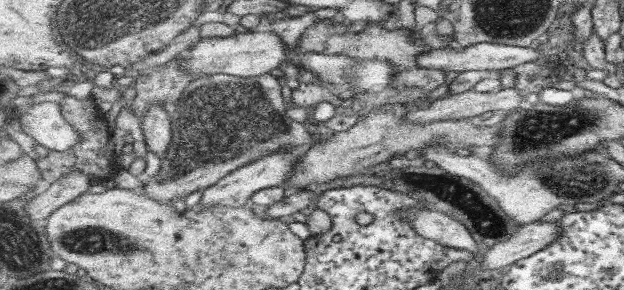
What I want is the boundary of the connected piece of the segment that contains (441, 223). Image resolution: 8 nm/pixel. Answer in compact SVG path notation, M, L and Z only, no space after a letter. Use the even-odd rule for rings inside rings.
M411 210L403 213L403 218L407 218L408 223L412 223L424 238L430 238L445 247L468 249L476 256L482 254L479 246L476 246L474 236L470 234L470 229L444 212Z

